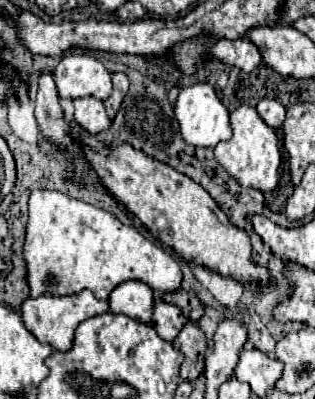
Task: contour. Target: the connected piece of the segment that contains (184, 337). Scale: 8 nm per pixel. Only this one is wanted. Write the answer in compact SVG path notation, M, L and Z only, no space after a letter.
M187 322L183 330L179 332L179 336L173 340L173 346L175 350L181 350L185 354L185 360L181 364L181 378L185 382L195 380L205 368L207 340L205 340L203 330L197 324Z

